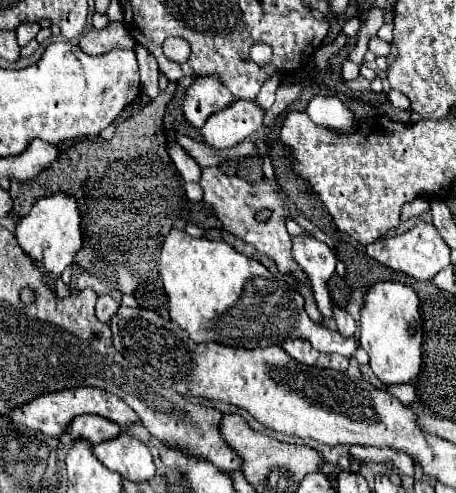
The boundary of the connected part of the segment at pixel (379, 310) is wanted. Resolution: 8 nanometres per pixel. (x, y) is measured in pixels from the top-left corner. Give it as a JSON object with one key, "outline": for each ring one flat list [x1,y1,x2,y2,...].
{"outline":[[377,282,365,292,365,306,361,310,361,348,369,354,369,366,373,374,385,384,411,384,421,370,421,344,423,344,423,326,419,314,419,298,411,286,399,282]]}

